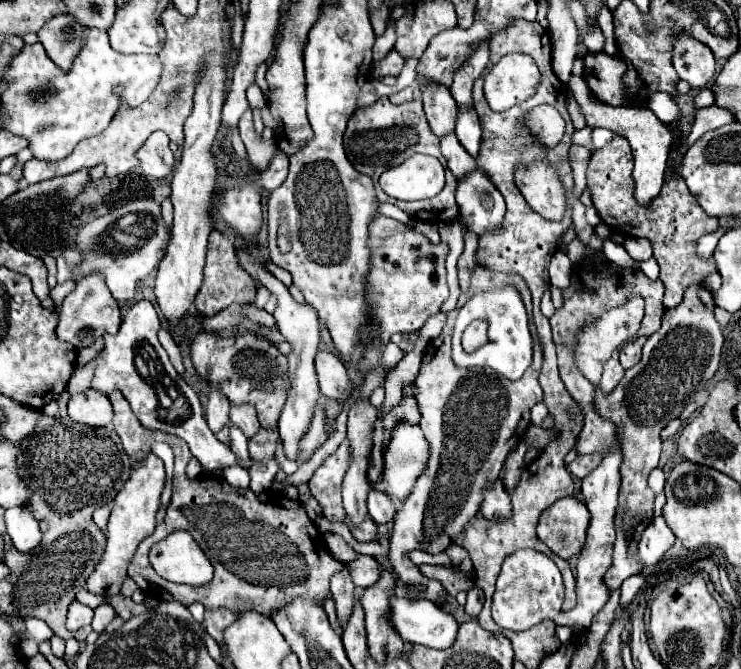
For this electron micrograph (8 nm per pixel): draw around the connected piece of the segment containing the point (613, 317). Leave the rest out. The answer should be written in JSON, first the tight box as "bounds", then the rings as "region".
{"bounds":[574,297,644,383],"region":[[[634,297],[622,307],[608,311],[602,315],[602,319],[596,325],[590,325],[578,339],[578,347],[574,351],[574,357],[578,361],[578,369],[590,383],[598,383],[602,377],[602,367],[610,359],[612,351],[618,347],[618,341],[626,341],[628,337],[634,337],[634,333],[639,330],[643,319],[644,300],[642,297]]]}

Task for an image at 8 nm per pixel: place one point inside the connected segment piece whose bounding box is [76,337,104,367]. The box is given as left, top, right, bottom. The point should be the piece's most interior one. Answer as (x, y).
(85, 355)

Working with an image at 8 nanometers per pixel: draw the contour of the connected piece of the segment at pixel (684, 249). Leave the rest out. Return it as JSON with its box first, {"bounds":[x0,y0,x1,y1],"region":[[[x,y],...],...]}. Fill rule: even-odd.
{"bounds":[588,123,720,307],"region":[[[674,123],[670,124],[669,128],[675,133],[675,141],[672,143],[672,150],[668,159],[669,164],[674,167],[674,171],[666,179],[662,191],[652,199],[650,205],[640,205],[634,199],[632,149],[628,147],[626,139],[622,139],[620,135],[616,135],[614,141],[610,141],[600,151],[592,153],[592,159],[588,165],[588,189],[592,193],[592,201],[600,213],[602,223],[606,223],[610,227],[610,231],[620,233],[622,237],[646,237],[646,239],[650,239],[650,243],[654,247],[654,259],[660,265],[658,279],[664,283],[664,289],[666,289],[662,305],[664,307],[676,307],[682,301],[688,285],[700,283],[706,275],[716,273],[714,257],[698,259],[696,241],[704,233],[716,231],[720,221],[702,211],[698,201],[690,195],[684,179],[678,175],[678,167],[682,165],[682,157],[684,157],[680,153],[682,138],[678,136],[678,127]]]}

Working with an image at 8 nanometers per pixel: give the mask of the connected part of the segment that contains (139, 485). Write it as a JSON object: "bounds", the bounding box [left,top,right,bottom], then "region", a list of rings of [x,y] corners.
{"bounds":[86,455,166,595],"region":[[[148,455],[140,467],[132,469],[130,479],[126,481],[124,489],[116,495],[112,513],[108,517],[108,527],[106,527],[106,549],[102,553],[102,559],[86,579],[86,589],[96,595],[116,595],[126,579],[126,567],[130,559],[134,557],[140,541],[148,535],[154,533],[156,527],[156,513],[160,509],[160,495],[164,489],[166,473],[164,473],[164,463],[156,455]]]}

